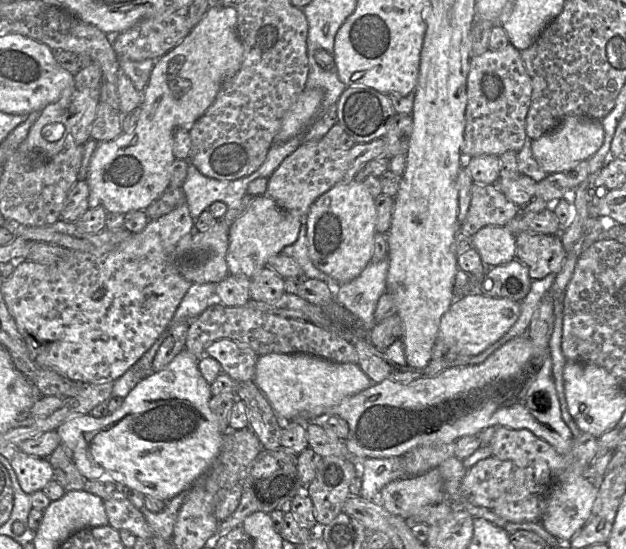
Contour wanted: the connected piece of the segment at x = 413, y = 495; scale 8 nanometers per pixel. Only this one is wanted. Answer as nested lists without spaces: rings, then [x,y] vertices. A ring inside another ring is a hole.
[[[434,468],[422,476],[388,483],[375,502],[389,513],[407,520],[420,508],[444,500],[443,478],[439,469]]]

